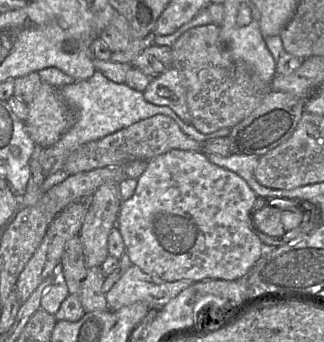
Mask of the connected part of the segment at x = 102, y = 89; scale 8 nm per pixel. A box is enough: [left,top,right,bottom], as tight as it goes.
[46,70,231,173]

